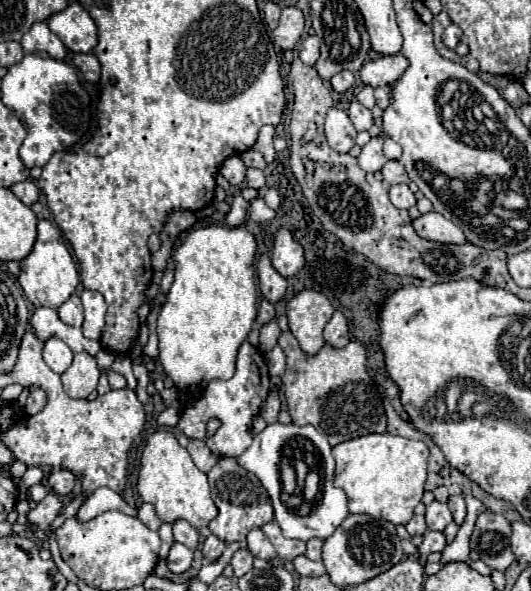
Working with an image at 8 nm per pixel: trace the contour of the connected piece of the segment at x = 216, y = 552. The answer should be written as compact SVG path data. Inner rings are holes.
M210 535L206 541L204 541L204 547L202 547L202 553L206 559L218 559L224 551L226 543L220 541L216 535Z

